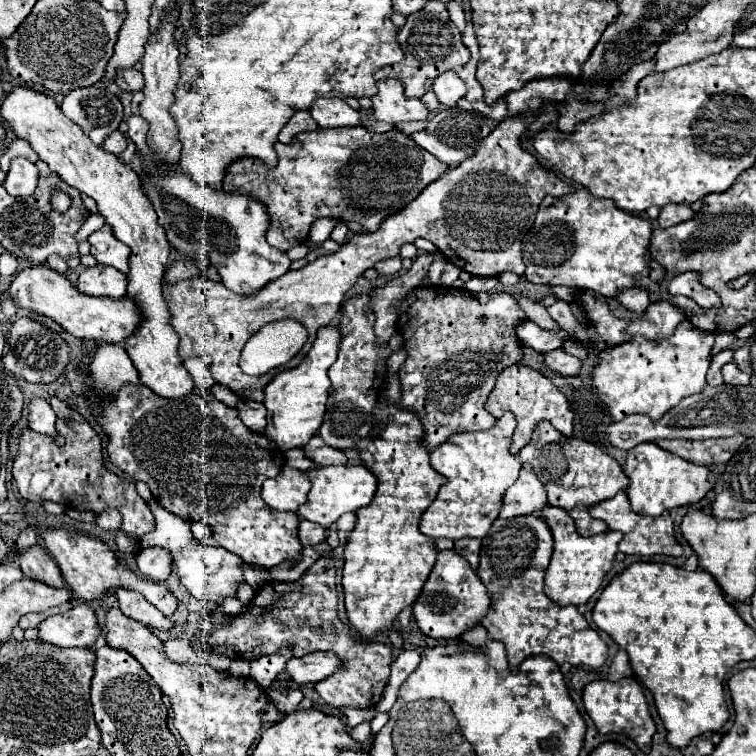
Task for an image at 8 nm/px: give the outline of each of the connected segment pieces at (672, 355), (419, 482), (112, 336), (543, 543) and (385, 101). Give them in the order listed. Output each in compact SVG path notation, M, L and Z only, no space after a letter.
M685 319L667 339L645 339L637 335L631 341L603 349L593 369L593 385L599 393L607 395L607 407L615 421L633 413L643 413L659 421L685 397L705 389L705 373L713 359L711 349L713 333L699 331Z
M387 409L385 429L373 429L373 435L361 443L361 459L363 465L369 467L379 481L379 489L373 501L367 507L357 511L357 525L347 537L345 545L345 567L343 567L343 595L345 595L345 609L349 623L357 629L357 633L365 639L371 639L379 633L387 633L391 627L397 625L397 615L405 607L413 607L421 589L435 565L437 547L435 541L429 539L419 531L419 519L429 503L435 499L439 487L445 483L429 463L429 451L419 445L423 437L423 427L407 409Z
M29 267L19 271L11 285L9 295L15 301L17 307L45 315L59 323L67 333L79 339L93 339L93 341L105 341L105 343L121 343L125 341L135 327L139 325L139 311L131 299L105 299L105 297L89 297L79 293L65 275L45 267Z
M535 513L517 519L497 519L483 537L481 561L477 575L485 583L491 607L481 619L491 639L503 641L511 671L517 671L521 661L531 655L549 655L559 665L603 667L607 645L599 633L589 627L575 605L557 605L543 591L543 577L553 553L553 537L543 519Z
M395 79L379 81L377 89L379 89L377 95L371 97L375 121L403 123L403 121L415 121L415 119L429 117L427 107L419 99L407 97L401 91L401 83L397 83Z

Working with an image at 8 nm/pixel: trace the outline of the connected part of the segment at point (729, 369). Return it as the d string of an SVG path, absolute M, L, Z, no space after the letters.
M733 361L727 363L727 365L723 365L721 373L723 373L725 383L733 383L733 385L737 385L737 383L749 383L749 379L751 379L751 375L741 373Z

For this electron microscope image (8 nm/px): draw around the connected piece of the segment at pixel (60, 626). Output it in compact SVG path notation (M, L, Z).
M77 603L65 613L39 623L39 637L57 647L91 647L99 635L93 607Z

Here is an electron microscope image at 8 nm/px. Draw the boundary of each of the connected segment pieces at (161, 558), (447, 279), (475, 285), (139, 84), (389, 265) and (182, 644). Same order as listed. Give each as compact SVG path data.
M159 547L141 549L137 555L137 569L143 577L149 577L149 581L165 581L171 573L171 555Z
M447 261L441 275L439 286L452 287L453 283L458 279L461 269Z
M471 277L465 283L465 289L471 293L479 293L479 291L491 291L499 287L499 279L497 277Z
M129 67L129 69L117 69L117 75L115 75L115 81L117 85L123 89L123 91L137 91L137 89L143 89L143 75L135 69L135 67Z
M391 257L381 263L375 263L375 269L379 275L393 275L393 273L401 271L401 257Z
M169 639L164 645L165 654L171 661L177 661L177 663L201 663L199 651L193 645L189 645L187 641Z

